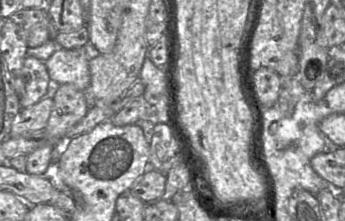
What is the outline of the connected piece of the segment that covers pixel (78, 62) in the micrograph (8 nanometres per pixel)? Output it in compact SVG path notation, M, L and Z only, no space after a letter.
M60 48L45 61L49 77L59 85L70 84L81 91L90 85L89 56L85 50Z

